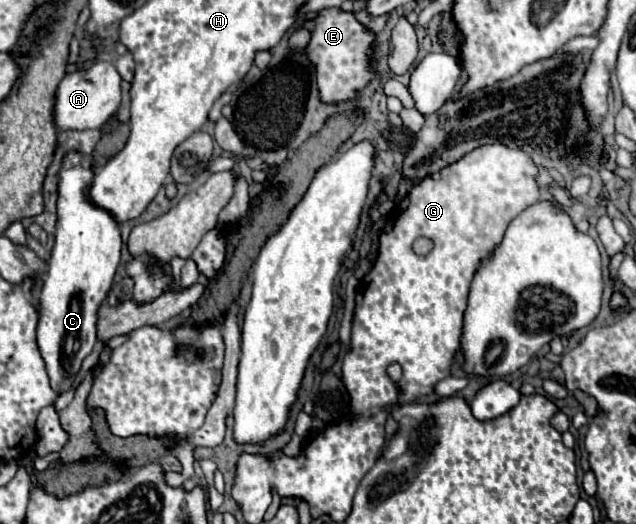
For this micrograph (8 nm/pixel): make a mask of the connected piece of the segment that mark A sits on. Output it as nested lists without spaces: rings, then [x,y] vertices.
[[[95,61],[85,71],[69,73],[57,89],[55,125],[59,131],[67,129],[101,129],[121,105],[121,75],[111,61]]]

